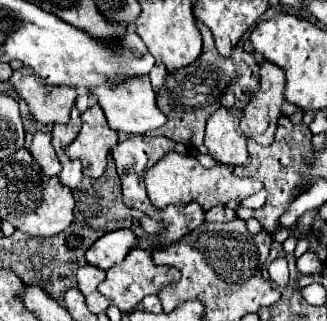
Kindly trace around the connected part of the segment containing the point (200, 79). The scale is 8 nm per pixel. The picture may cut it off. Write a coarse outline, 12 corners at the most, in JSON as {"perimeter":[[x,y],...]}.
{"perimeter":[[197,20],[203,52],[155,92],[167,124],[147,136],[203,146],[205,120],[247,106],[259,64],[223,58]]}

